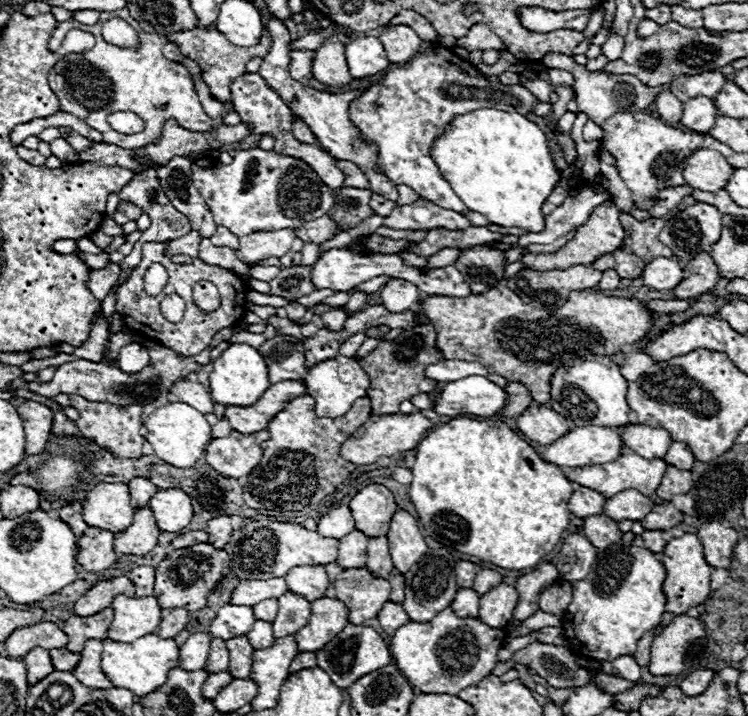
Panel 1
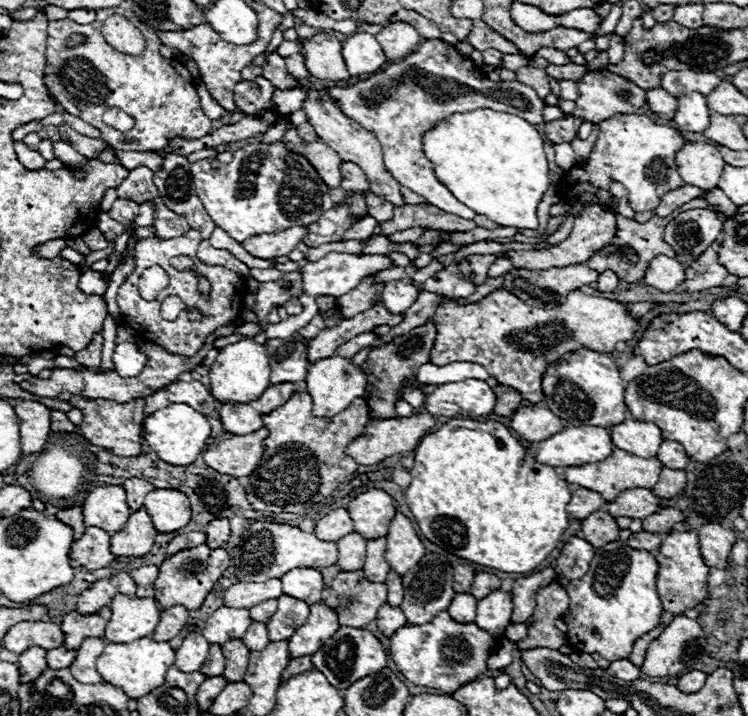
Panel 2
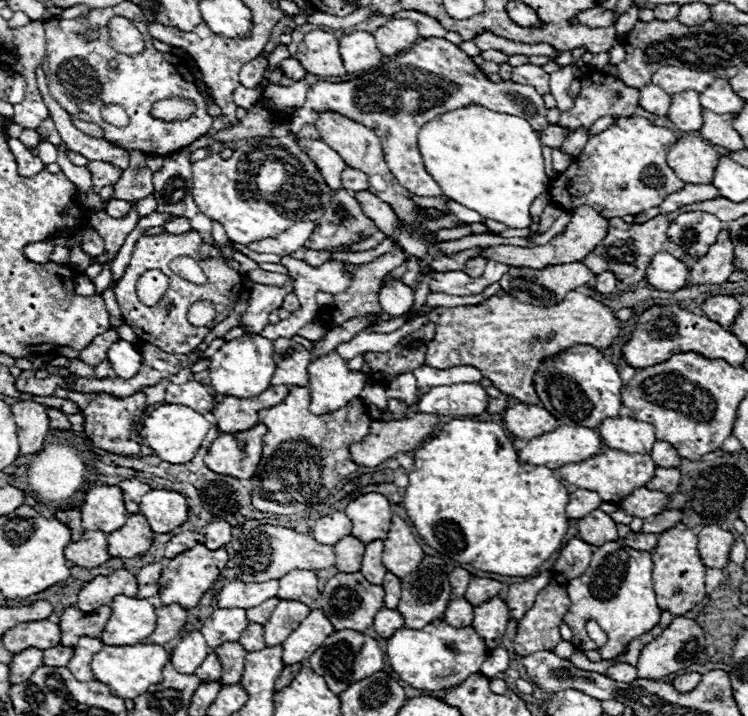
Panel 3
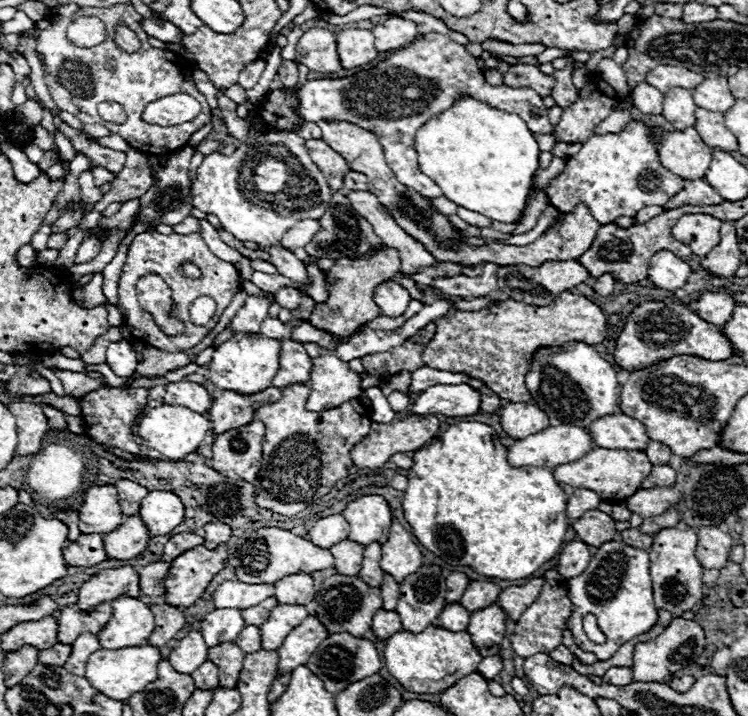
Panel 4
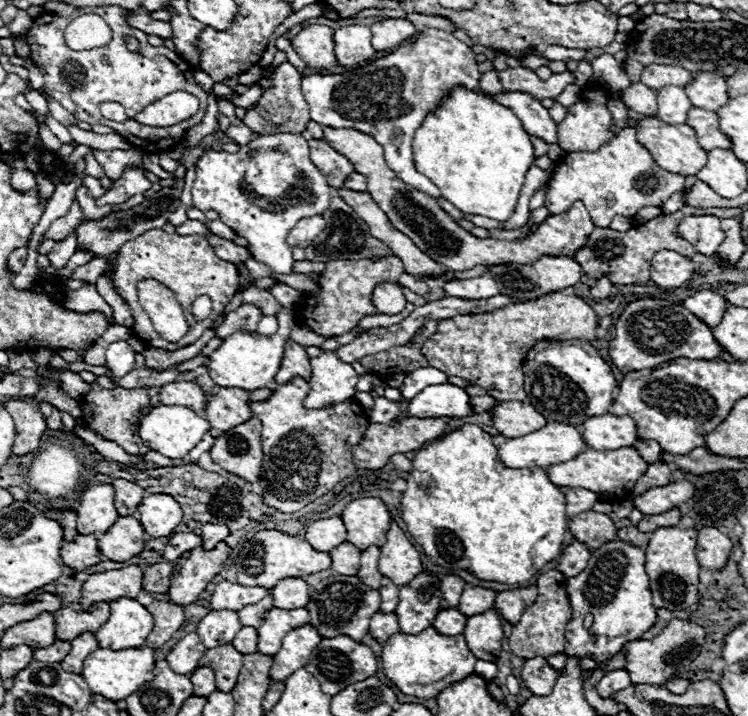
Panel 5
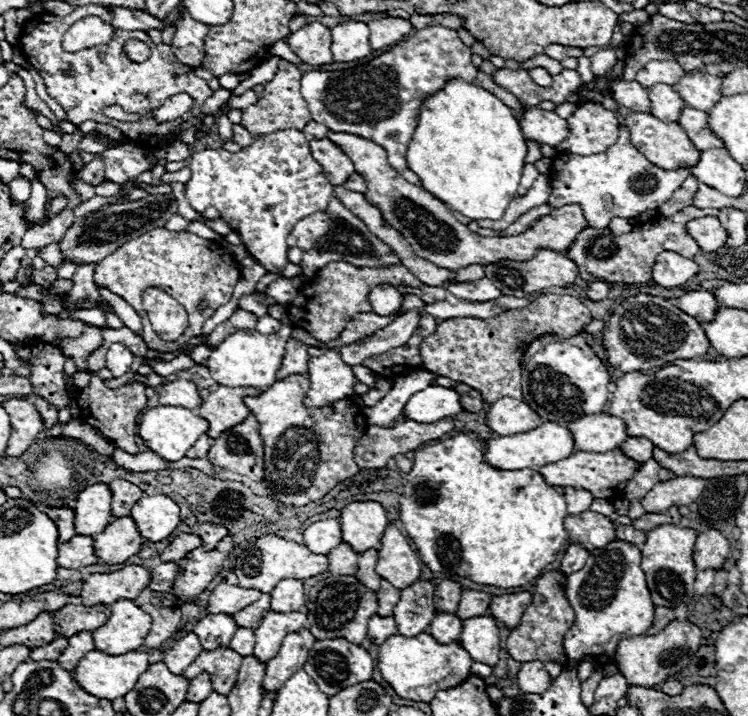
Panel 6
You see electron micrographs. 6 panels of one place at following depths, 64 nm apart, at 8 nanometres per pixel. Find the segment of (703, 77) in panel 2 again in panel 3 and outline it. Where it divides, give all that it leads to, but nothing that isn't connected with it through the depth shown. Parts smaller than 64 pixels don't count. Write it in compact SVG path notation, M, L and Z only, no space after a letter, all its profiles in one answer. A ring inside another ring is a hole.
M662 66L652 74L652 84L660 86L666 94L674 94L680 90L700 92L712 80L714 76L710 72L694 72L694 70L676 68L676 66Z

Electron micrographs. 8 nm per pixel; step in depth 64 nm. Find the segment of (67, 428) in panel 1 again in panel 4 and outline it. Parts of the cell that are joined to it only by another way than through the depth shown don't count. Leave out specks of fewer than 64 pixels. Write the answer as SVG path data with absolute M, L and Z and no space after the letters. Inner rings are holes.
M42 406L46 418L48 418L48 426L52 430L66 430L66 420L64 420L64 412L60 412L58 408L52 408L52 406Z

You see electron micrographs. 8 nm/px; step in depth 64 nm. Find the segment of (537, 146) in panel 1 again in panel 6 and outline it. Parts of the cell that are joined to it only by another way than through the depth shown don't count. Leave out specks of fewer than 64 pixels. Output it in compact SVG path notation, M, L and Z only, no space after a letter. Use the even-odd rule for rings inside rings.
M452 78L442 90L424 100L418 114L420 116L408 146L406 162L408 168L420 178L422 188L450 206L450 210L458 210L472 220L500 220L506 206L516 196L526 156L526 140L520 132L518 120L512 116L512 110L492 92L460 78Z

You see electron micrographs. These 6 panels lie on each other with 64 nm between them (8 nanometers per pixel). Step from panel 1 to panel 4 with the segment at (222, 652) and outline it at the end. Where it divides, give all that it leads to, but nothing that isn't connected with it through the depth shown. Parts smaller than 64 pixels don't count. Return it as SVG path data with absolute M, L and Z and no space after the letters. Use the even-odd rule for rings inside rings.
M204 662L204 666L200 666L200 670L196 670L194 674L190 674L194 678L194 684L198 690L214 690L218 688L218 668L212 662Z

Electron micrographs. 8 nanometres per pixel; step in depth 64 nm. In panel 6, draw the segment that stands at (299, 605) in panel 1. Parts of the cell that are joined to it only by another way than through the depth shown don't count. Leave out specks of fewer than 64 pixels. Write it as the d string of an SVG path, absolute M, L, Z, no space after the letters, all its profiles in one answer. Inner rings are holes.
M266 612L262 624L254 630L256 644L252 656L256 656L260 662L272 660L280 650L282 640L290 632L300 632L304 628L304 622L306 622L304 612L288 612L288 614Z

